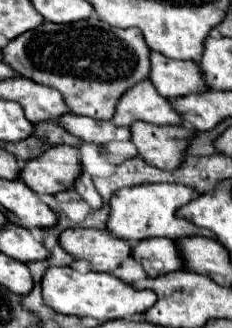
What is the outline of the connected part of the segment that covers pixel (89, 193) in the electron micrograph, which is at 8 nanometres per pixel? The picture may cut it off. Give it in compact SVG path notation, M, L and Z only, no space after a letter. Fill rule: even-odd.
M83 172L83 174L79 176L79 180L77 180L77 184L75 184L75 190L77 190L79 196L89 204L91 210L99 210L99 208L103 206L103 200L101 200L99 192L95 190L89 172Z

